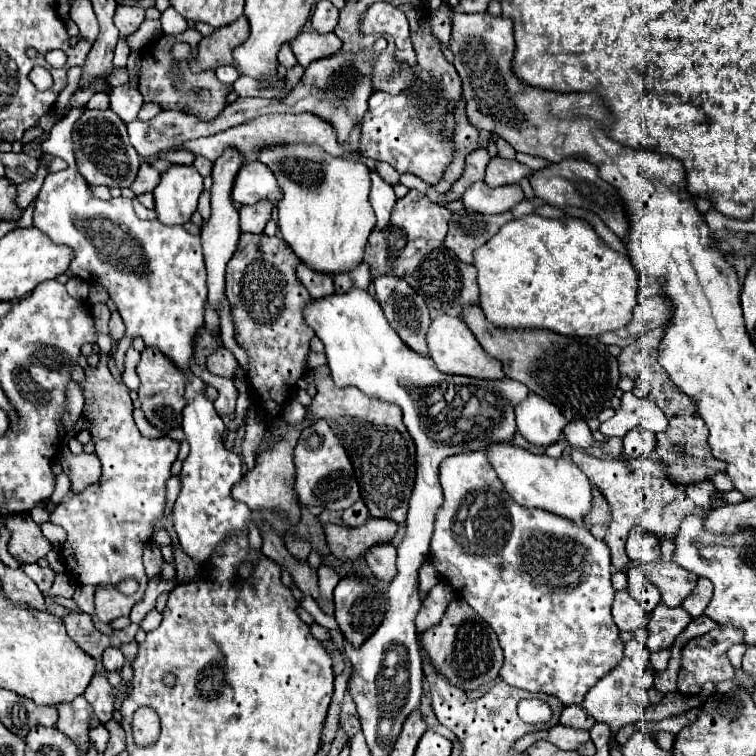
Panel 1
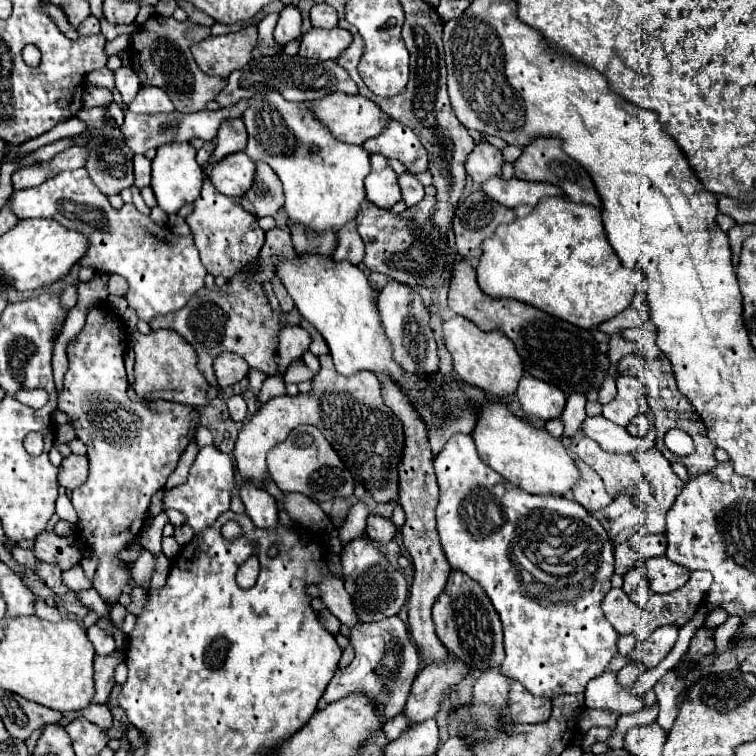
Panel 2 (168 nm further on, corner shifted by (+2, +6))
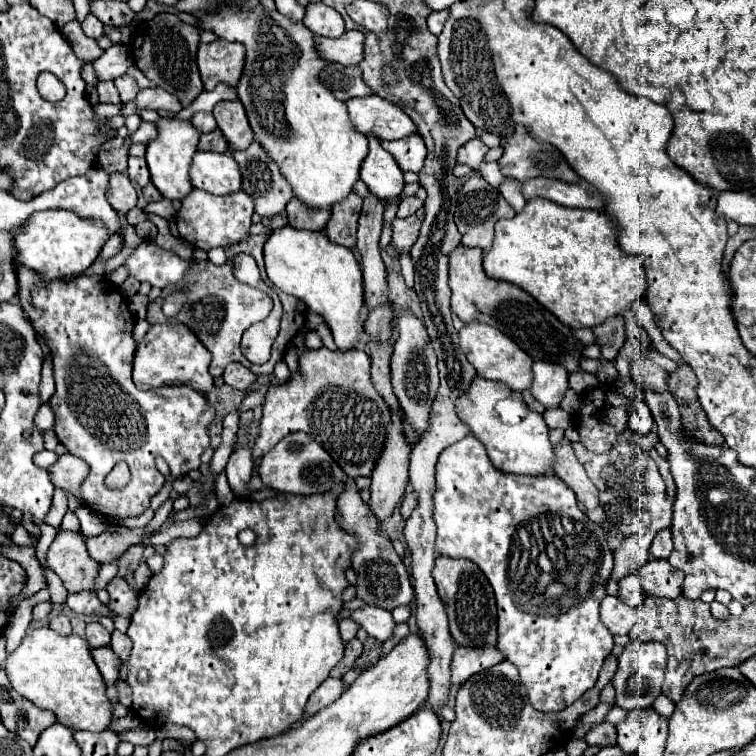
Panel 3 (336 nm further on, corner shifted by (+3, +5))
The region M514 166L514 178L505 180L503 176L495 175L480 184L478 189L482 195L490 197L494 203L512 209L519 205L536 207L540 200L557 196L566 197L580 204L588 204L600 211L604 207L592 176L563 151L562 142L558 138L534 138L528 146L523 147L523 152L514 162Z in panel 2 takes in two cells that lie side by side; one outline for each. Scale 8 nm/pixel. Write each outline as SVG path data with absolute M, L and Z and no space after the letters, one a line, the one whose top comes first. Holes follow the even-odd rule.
M537 137L528 146L523 147L523 152L514 162L514 175L521 180L529 182L548 183L552 187L561 188L564 197L573 202L588 204L602 211L600 193L593 183L592 176L587 170L566 154L562 148L562 142L554 137Z
M499 175L492 176L480 184L478 189L482 195L490 197L494 203L512 209L519 205L536 207L540 200L547 197L564 197L561 188L552 187L548 183L529 182L517 177L505 180Z

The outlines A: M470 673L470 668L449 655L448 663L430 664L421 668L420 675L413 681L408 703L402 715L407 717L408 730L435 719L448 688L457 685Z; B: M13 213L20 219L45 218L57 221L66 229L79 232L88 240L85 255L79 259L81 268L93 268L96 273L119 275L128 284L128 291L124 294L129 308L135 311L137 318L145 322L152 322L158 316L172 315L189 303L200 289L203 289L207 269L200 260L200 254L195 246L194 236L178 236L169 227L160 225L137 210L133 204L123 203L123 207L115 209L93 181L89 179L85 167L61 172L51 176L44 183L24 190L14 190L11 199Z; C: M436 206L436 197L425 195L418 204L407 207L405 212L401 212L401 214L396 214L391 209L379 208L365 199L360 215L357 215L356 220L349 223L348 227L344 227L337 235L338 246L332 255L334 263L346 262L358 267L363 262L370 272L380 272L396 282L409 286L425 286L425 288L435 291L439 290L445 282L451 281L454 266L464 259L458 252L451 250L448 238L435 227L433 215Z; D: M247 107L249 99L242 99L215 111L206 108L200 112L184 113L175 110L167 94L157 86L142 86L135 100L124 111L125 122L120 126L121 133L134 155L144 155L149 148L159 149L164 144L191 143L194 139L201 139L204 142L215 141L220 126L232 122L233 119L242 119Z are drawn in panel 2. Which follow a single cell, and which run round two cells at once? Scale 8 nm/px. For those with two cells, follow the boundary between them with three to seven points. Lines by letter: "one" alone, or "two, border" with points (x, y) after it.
A: one
B: one
C: two, border (355, 221), (357, 234), (364, 245), (363, 261)
D: two, border (127, 109), (137, 113), (167, 112), (173, 109)

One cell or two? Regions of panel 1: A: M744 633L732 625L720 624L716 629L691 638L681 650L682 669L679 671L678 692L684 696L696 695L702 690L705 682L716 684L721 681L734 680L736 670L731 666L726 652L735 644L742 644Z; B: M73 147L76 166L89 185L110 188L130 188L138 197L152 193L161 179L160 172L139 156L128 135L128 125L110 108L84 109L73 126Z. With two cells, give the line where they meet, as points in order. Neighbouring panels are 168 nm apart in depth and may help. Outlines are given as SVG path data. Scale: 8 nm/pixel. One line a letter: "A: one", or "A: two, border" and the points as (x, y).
A: one
B: two, border (143, 160), (139, 164), (136, 176), (130, 187)

